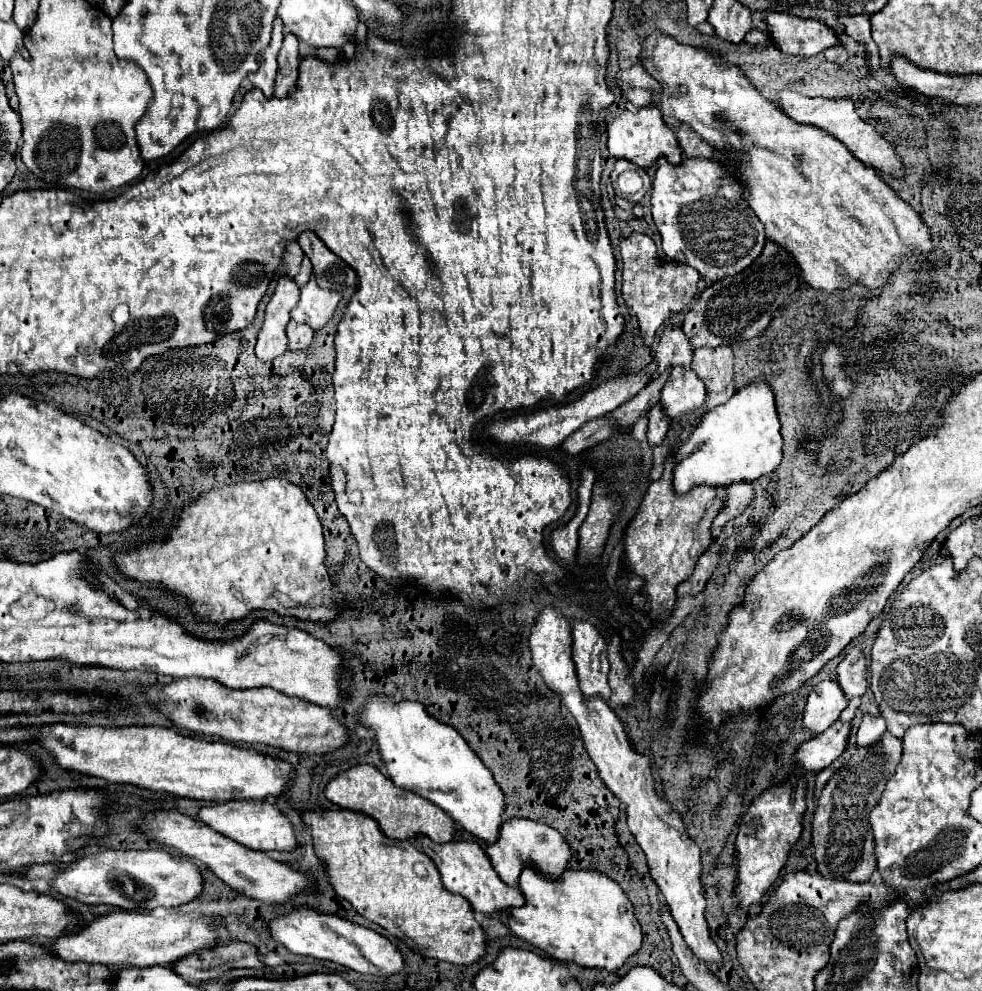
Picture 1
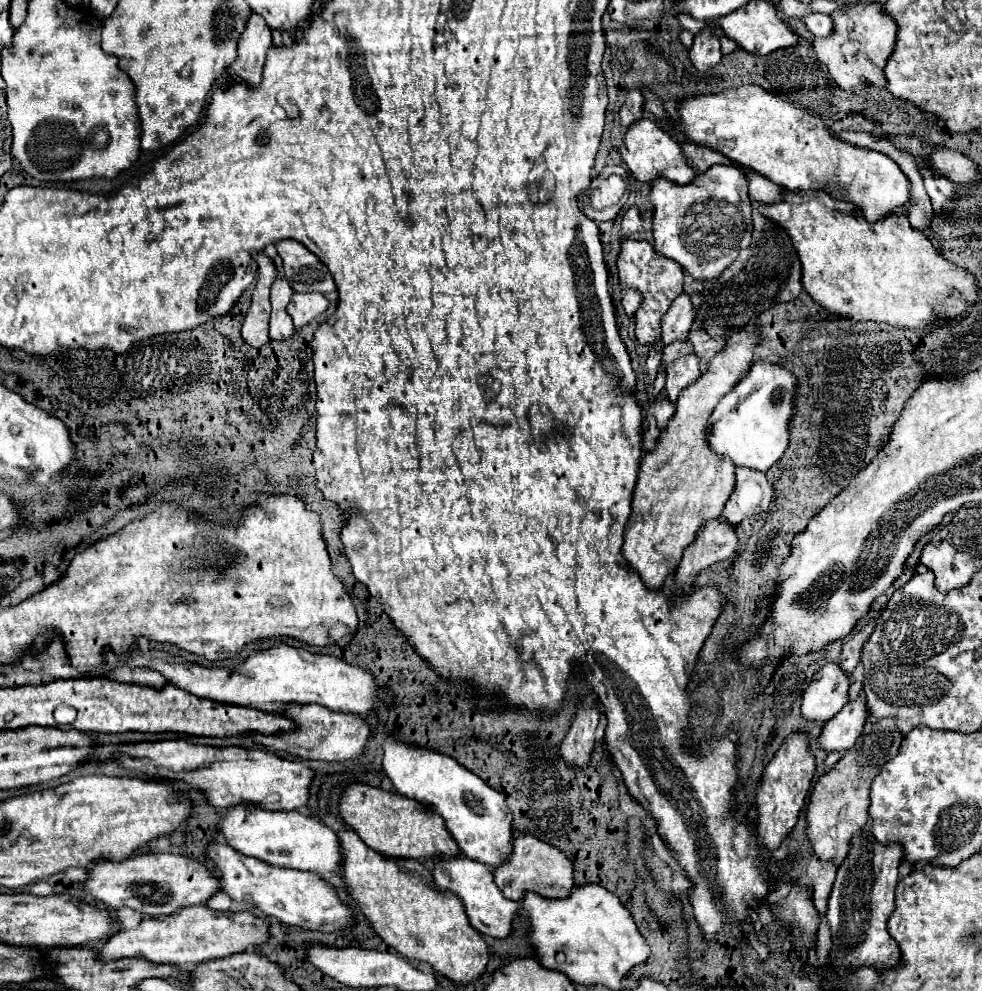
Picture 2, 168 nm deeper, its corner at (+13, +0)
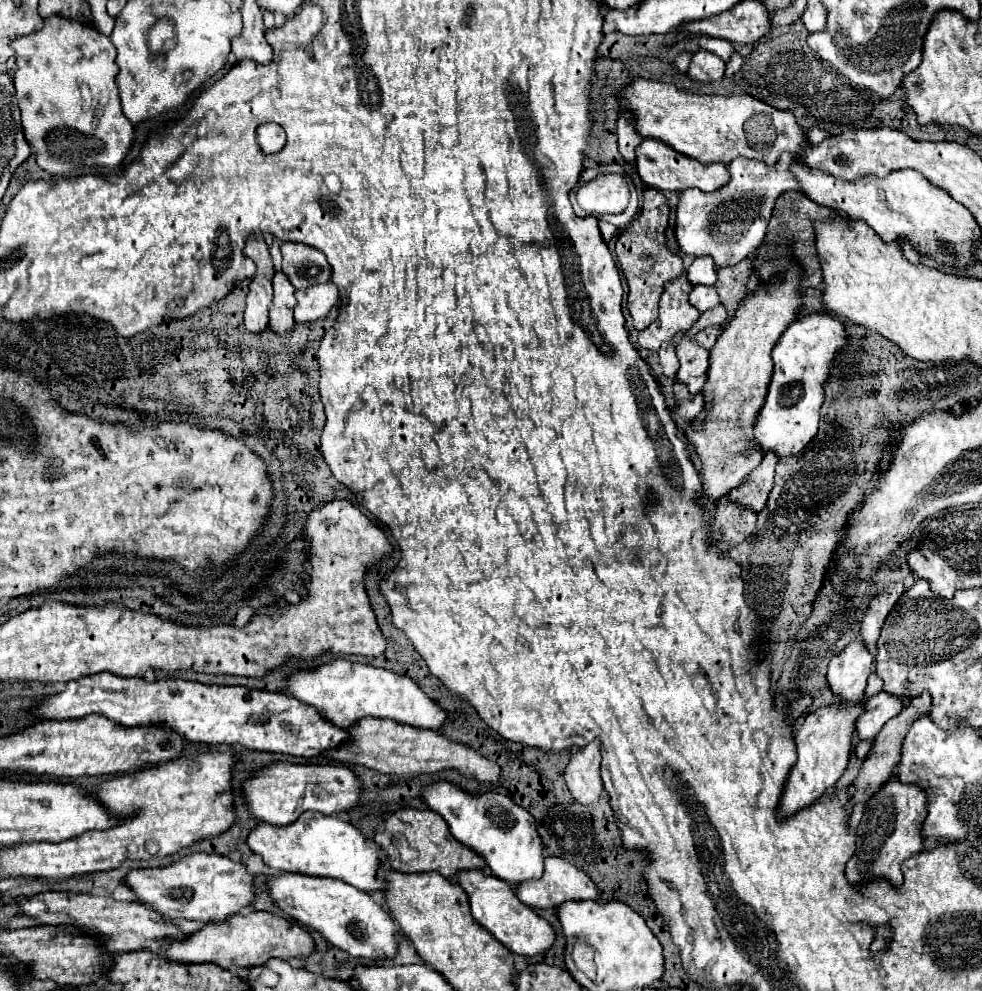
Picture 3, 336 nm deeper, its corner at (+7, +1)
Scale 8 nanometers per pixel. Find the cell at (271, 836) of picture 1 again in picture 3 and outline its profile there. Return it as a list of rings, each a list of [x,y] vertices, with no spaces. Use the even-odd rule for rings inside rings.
[[[304,812],[294,824],[286,828],[274,828],[272,824],[260,824],[256,826],[248,836],[248,846],[252,852],[260,854],[264,858],[264,864],[274,868],[276,872],[292,872],[292,874],[304,874],[304,876],[316,876],[316,878],[334,878],[342,880],[362,892],[384,892],[386,880],[378,878],[378,868],[382,866],[382,848],[370,840],[350,822],[340,820],[338,816],[326,816],[318,812]]]

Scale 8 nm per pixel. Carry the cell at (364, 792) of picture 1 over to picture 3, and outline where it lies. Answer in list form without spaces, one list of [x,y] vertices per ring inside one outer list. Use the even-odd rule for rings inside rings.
[[[402,808],[390,814],[384,832],[376,834],[374,842],[386,852],[388,864],[396,872],[438,872],[444,878],[454,878],[462,870],[482,870],[486,866],[482,856],[454,840],[446,820],[432,810]]]

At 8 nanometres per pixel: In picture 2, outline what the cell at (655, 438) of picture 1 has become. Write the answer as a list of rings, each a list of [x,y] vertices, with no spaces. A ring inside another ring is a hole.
[[[660,391],[660,395],[654,399],[654,407],[652,409],[654,409],[652,413],[656,417],[658,429],[664,429],[666,423],[670,421],[670,417],[672,417],[672,413],[674,413],[674,405],[668,403],[668,397],[666,397],[664,391]]]

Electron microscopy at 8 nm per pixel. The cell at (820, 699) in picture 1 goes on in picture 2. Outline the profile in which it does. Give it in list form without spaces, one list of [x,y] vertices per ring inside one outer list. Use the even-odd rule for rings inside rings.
[[[836,663],[824,665],[816,671],[812,683],[802,697],[802,717],[810,721],[828,721],[832,719],[844,703],[848,703],[848,685],[850,679],[840,673]]]

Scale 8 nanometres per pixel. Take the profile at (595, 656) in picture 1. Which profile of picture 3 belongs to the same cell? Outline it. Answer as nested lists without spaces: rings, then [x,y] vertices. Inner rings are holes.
[[[598,740],[590,742],[588,748],[572,754],[566,768],[566,784],[572,798],[580,804],[596,804],[602,794],[600,780],[600,754]]]

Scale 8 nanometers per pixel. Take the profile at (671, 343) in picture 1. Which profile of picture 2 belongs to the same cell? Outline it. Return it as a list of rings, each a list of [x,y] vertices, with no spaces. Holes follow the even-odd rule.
[[[680,295],[668,309],[668,313],[662,317],[662,337],[660,341],[664,345],[670,345],[674,341],[686,341],[690,325],[694,321],[694,305],[688,295]]]

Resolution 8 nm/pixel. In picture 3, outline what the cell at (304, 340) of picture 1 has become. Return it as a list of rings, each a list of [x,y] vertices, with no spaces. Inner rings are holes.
[[[276,270],[272,284],[274,284],[274,300],[268,310],[270,312],[270,328],[276,334],[286,334],[294,326],[294,318],[292,318],[292,308],[296,306],[294,286],[290,284],[288,276],[282,270]]]

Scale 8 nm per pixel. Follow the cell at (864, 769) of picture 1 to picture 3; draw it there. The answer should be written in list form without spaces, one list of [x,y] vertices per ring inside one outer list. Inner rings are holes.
[[[922,692],[920,696],[912,698],[912,700],[908,702],[908,706],[906,706],[894,720],[890,720],[890,722],[882,728],[882,732],[880,732],[880,734],[876,736],[876,740],[874,740],[874,750],[872,750],[872,754],[864,760],[864,764],[862,764],[862,768],[860,768],[860,774],[858,774],[858,778],[854,780],[856,794],[854,794],[854,798],[852,798],[852,804],[866,802],[866,800],[870,798],[870,794],[874,794],[874,790],[878,790],[878,788],[890,778],[892,770],[894,770],[894,768],[898,766],[898,762],[900,762],[902,742],[904,742],[910,726],[918,720],[918,716],[928,714],[930,708],[932,708],[932,696],[930,696],[930,692]]]

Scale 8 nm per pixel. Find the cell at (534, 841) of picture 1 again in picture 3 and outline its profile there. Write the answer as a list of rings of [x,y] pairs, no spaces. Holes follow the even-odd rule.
[[[556,856],[546,858],[546,872],[544,872],[542,880],[530,880],[530,884],[520,884],[516,888],[516,896],[518,896],[518,900],[522,900],[524,904],[534,906],[534,908],[558,908],[560,904],[564,904],[568,900],[600,900],[598,886],[590,880],[590,876],[586,876],[576,866],[564,862],[562,858],[556,858]]]

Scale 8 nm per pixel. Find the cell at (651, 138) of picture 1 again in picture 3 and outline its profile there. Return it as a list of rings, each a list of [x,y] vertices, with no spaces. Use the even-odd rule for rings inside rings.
[[[644,140],[638,146],[636,170],[646,186],[658,190],[674,190],[674,192],[682,192],[686,188],[700,188],[702,192],[714,192],[730,180],[728,168],[724,164],[694,164],[694,160],[686,160],[686,156],[678,156],[678,152],[666,148],[666,144],[658,144],[658,140]]]

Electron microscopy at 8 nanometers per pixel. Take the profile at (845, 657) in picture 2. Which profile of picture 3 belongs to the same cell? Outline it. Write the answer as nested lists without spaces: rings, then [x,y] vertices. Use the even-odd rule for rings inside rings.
[[[896,582],[896,584],[886,586],[882,592],[878,592],[872,598],[872,602],[870,602],[870,606],[868,606],[866,614],[864,614],[862,630],[860,630],[862,640],[870,648],[870,652],[876,650],[880,628],[882,628],[888,612],[892,610],[892,606],[896,604],[896,600],[902,596],[902,592],[904,592],[904,584],[902,582]]]

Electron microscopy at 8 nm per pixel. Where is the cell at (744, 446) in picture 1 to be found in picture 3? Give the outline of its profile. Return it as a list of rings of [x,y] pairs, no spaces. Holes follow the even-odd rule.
[[[826,312],[798,318],[784,330],[774,346],[774,376],[766,404],[754,426],[754,436],[766,452],[776,452],[776,456],[784,458],[798,454],[814,440],[820,422],[820,406],[824,402],[824,382],[830,378],[834,360],[846,342],[844,324]]]

